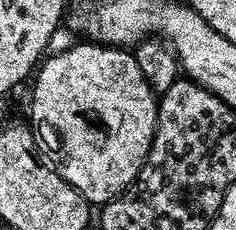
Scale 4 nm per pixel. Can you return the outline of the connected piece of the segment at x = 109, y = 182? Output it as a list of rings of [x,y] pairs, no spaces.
[[[75,42],[68,50],[47,55],[41,61],[33,80],[34,101],[30,104],[28,124],[38,140],[39,153],[58,171],[60,178],[64,178],[64,182],[73,186],[91,205],[101,206],[108,203],[109,200],[113,200],[115,196],[119,196],[121,192],[126,191],[126,187],[137,178],[138,172],[148,158],[148,150],[152,146],[152,138],[158,125],[159,97],[148,86],[144,74],[140,74],[140,68],[137,66],[133,51],[123,50],[121,47],[107,46],[99,42]]]

